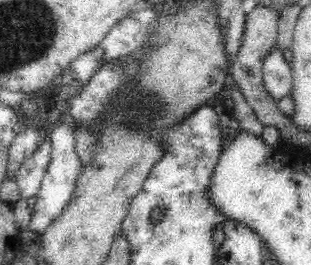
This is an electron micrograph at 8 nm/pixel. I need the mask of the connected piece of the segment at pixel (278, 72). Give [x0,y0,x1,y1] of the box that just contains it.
[262,48,292,102]

